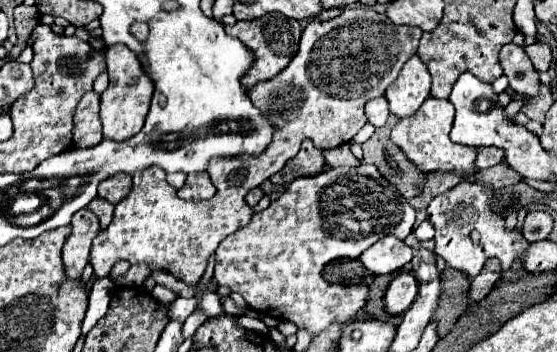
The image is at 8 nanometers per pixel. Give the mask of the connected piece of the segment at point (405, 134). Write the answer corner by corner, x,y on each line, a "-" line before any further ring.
427,97
419,111
411,117
399,119
391,131
391,141
399,145
405,155
421,169
421,171
471,171
475,173
475,157
477,149
457,145
449,139
449,131
453,125
455,109
447,99

